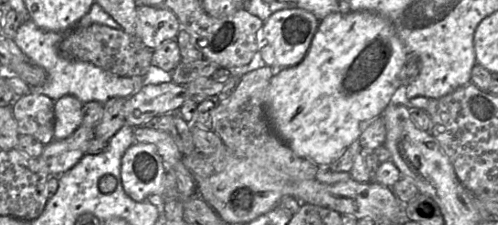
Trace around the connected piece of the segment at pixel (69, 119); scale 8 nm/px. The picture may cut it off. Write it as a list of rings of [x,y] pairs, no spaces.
[[[65,95],[55,101],[54,140],[66,139],[81,126],[83,105],[73,95]]]

